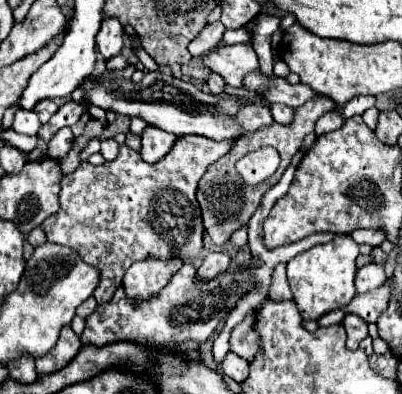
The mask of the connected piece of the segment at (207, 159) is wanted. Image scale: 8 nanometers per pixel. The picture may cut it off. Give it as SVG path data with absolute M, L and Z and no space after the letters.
M181 136L173 144L171 152L165 154L163 160L157 164L145 164L137 150L129 148L127 144L119 144L119 156L115 160L109 160L101 166L93 166L89 162L81 162L75 172L65 174L61 180L61 194L59 194L59 212L55 216L49 216L43 222L43 230L47 234L47 240L53 244L69 246L95 268L101 270L101 280L93 292L97 304L107 302L115 288L121 286L123 274L129 270L133 262L147 260L149 256L159 260L169 260L173 256L179 256L181 260L189 260L199 256L203 250L203 220L201 220L201 208L195 198L197 182L205 174L207 166L217 162L225 152L231 148L231 140L213 142L209 138L201 136Z

